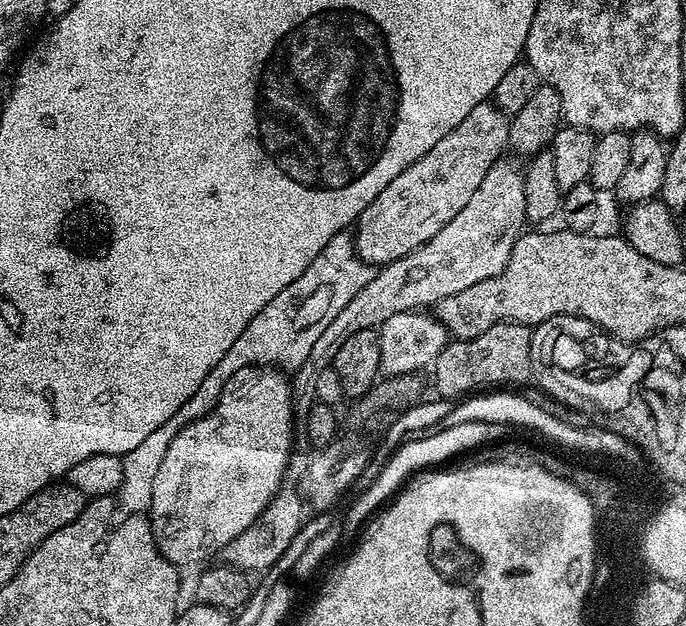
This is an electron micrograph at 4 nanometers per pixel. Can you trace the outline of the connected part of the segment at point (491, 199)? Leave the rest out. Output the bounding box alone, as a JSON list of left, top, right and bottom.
[290,158,527,422]

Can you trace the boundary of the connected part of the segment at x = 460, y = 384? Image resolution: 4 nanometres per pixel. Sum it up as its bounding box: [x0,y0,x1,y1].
[434,324,533,397]

